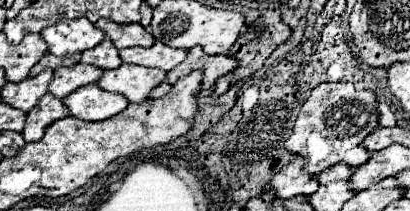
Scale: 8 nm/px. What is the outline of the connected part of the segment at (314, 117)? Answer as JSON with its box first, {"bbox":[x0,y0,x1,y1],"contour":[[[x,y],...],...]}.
{"bbox":[285,83,377,173],"contour":[[[321,83],[303,103],[285,149],[305,159],[305,173],[321,173],[335,163],[359,167],[369,159],[361,141],[377,125],[377,101],[371,91],[357,91],[351,83]]]}

